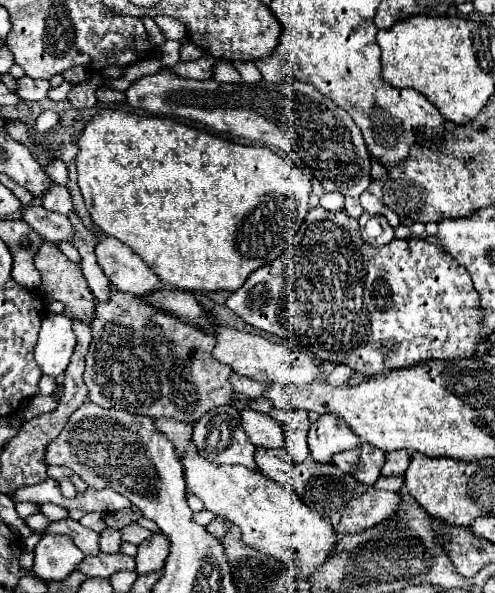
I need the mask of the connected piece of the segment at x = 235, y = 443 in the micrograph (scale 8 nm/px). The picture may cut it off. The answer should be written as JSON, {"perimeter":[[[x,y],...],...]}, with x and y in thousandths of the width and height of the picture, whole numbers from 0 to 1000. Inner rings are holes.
{"perimeter":[[[440,685],[432,691],[424,691],[420,698],[412,698],[396,715],[392,715],[392,732],[388,732],[388,749],[396,752],[400,766],[416,776],[424,776],[436,786],[448,782],[485,782],[509,793],[521,793],[517,779],[513,779],[513,762],[517,755],[497,742],[501,735],[493,732],[493,725],[485,722],[485,705],[481,705],[481,691],[469,685]]]}

